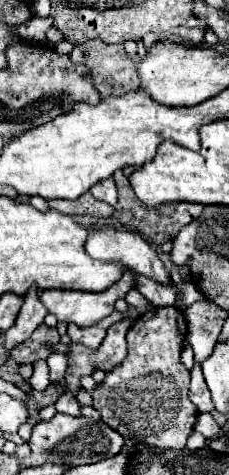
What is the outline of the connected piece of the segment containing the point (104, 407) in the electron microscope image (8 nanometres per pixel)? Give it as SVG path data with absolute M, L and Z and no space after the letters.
M151 307L127 333L127 357L105 381L93 391L93 407L101 413L103 423L121 433L127 441L147 443L155 447L183 449L193 425L197 409L187 399L189 371L181 365L181 349L187 335L185 313L177 307Z

